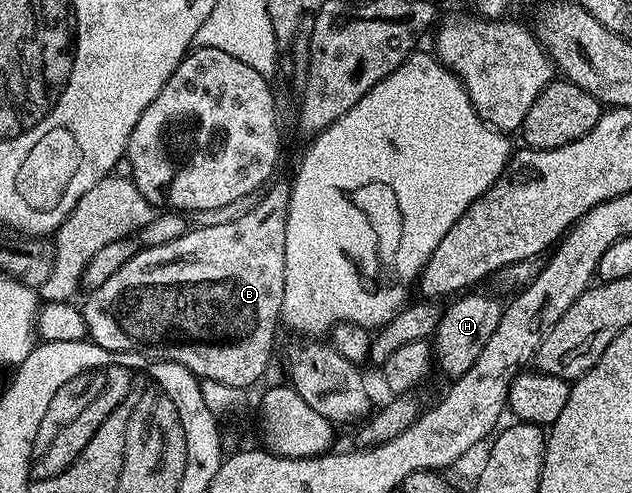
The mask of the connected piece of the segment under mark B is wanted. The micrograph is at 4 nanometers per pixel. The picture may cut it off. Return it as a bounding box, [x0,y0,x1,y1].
[80,181,291,388]

